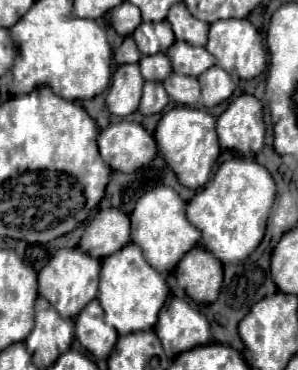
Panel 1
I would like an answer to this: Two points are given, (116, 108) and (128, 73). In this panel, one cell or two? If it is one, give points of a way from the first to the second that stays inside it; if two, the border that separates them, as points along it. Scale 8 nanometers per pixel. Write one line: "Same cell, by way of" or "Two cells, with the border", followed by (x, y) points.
Same cell, by way of (126, 86)

